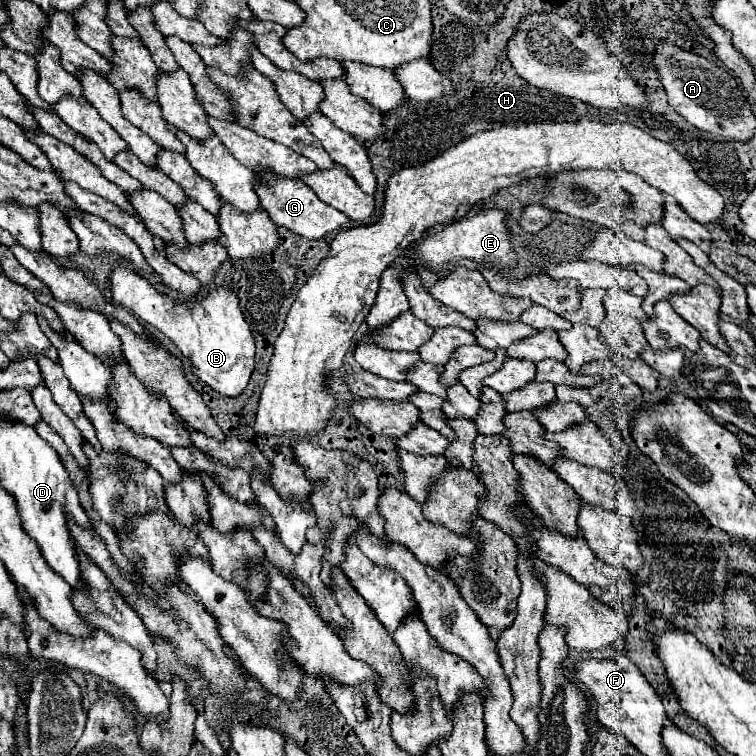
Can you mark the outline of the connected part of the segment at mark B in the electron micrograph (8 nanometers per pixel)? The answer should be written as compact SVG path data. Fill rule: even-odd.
M115 268L111 274L111 284L113 302L165 334L191 362L193 374L203 384L223 396L239 396L247 388L255 366L255 340L239 308L239 300L231 290L219 288L205 300L181 304L175 298L159 294L143 276L127 268Z

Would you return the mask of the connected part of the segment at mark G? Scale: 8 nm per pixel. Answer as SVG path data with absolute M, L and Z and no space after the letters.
M269 172L259 174L259 178L261 178L261 182L257 186L259 200L261 200L263 208L267 210L267 214L271 216L271 220L277 226L289 228L291 232L295 232L299 236L305 236L307 240L317 240L317 238L327 236L333 230L345 228L351 222L339 210L327 206L325 202L319 202L319 198L315 198L315 194L309 190L309 186L305 186L301 180L299 182L293 182L293 180L287 180L287 178L285 180L277 180Z

